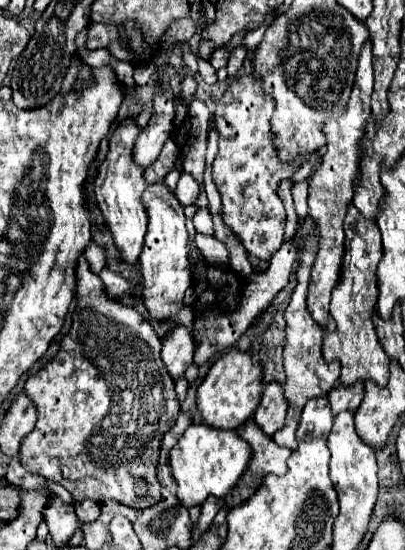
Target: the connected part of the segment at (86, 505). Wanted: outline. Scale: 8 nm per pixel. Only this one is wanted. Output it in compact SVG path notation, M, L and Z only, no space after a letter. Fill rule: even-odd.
M85 499L81 503L75 503L75 511L77 511L79 521L85 525L85 523L91 523L99 517L99 503Z

